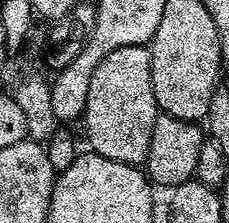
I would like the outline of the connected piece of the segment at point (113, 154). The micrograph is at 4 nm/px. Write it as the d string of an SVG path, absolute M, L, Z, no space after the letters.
M130 45L108 53L94 70L87 89L82 125L86 128L89 149L116 163L139 167L147 161L151 133L159 115L153 92L151 49Z

